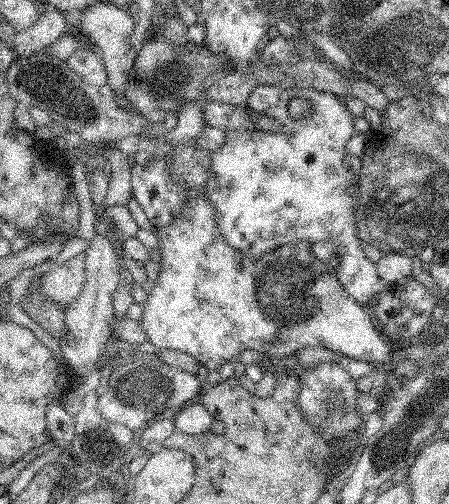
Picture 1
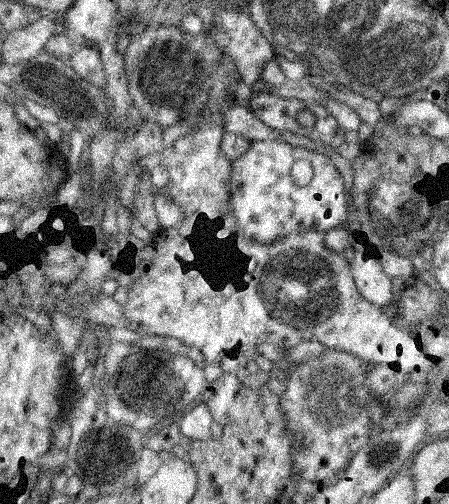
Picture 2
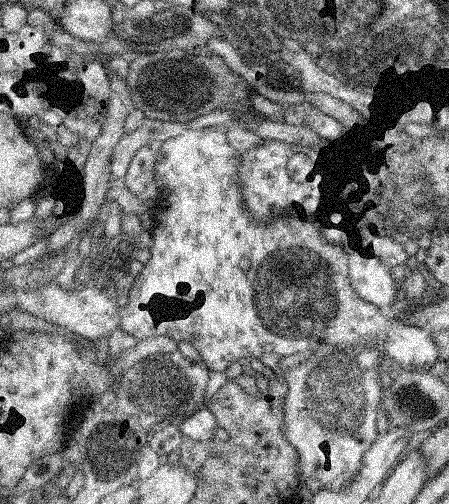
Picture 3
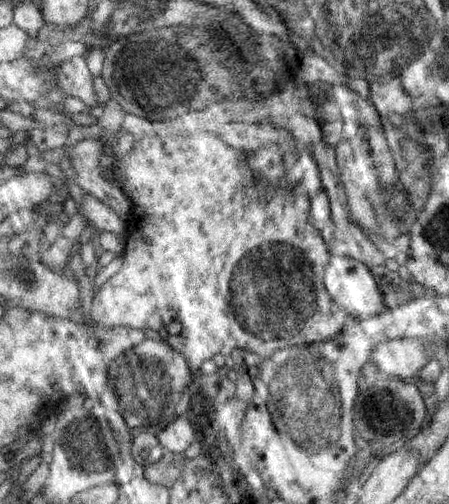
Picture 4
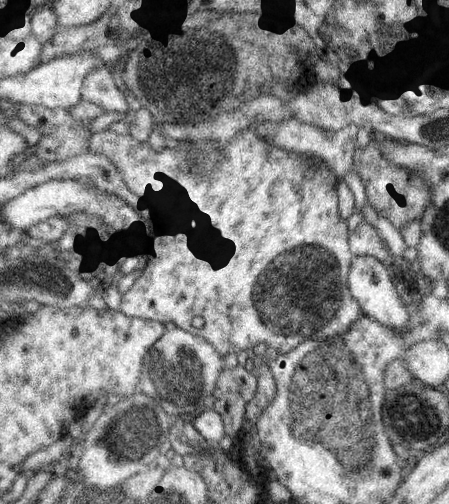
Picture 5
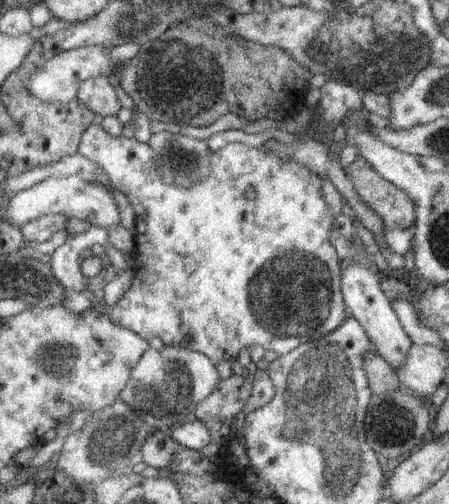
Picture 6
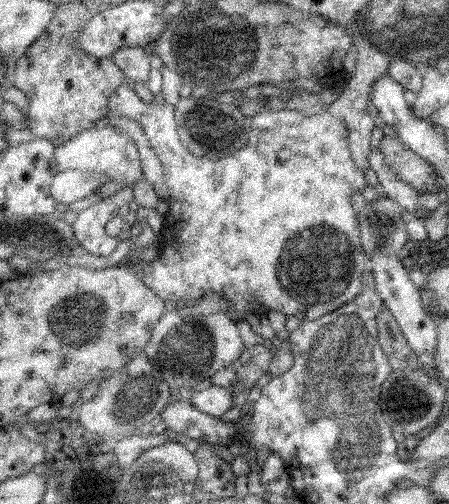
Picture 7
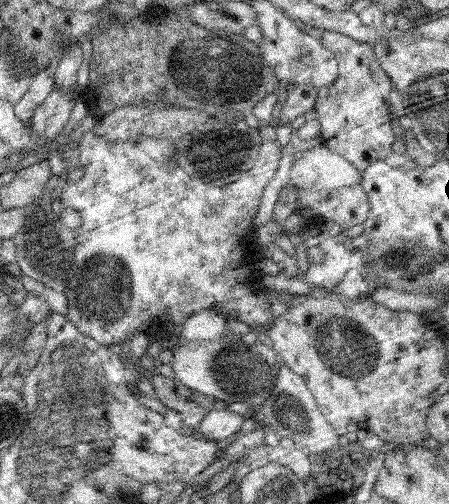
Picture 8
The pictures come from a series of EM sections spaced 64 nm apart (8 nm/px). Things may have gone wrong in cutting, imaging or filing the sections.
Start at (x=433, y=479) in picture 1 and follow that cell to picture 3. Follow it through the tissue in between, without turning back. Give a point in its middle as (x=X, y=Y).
(x=446, y=443)

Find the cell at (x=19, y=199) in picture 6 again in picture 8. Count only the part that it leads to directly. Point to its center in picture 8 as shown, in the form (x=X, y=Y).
(x=317, y=169)

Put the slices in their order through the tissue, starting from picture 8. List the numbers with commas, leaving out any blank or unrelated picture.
8, 7, 6, 5, 4, 3, 2, 1

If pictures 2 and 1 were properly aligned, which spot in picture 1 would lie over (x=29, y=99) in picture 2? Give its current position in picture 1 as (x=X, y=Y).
(x=34, y=100)

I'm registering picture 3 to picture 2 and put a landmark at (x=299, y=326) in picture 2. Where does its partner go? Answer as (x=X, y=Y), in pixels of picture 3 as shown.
(x=295, y=335)

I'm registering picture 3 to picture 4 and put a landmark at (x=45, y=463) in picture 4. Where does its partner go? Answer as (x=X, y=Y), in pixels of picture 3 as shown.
(x=76, y=474)

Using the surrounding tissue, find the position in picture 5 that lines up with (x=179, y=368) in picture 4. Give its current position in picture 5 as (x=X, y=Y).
(x=203, y=360)

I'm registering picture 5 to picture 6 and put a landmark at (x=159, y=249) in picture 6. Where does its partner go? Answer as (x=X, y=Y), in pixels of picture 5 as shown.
(x=176, y=246)

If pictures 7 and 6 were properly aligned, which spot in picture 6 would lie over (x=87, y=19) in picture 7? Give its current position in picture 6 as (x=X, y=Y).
(x=53, y=60)

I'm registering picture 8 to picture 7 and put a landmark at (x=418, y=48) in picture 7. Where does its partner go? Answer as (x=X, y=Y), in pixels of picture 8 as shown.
(x=23, y=70)

